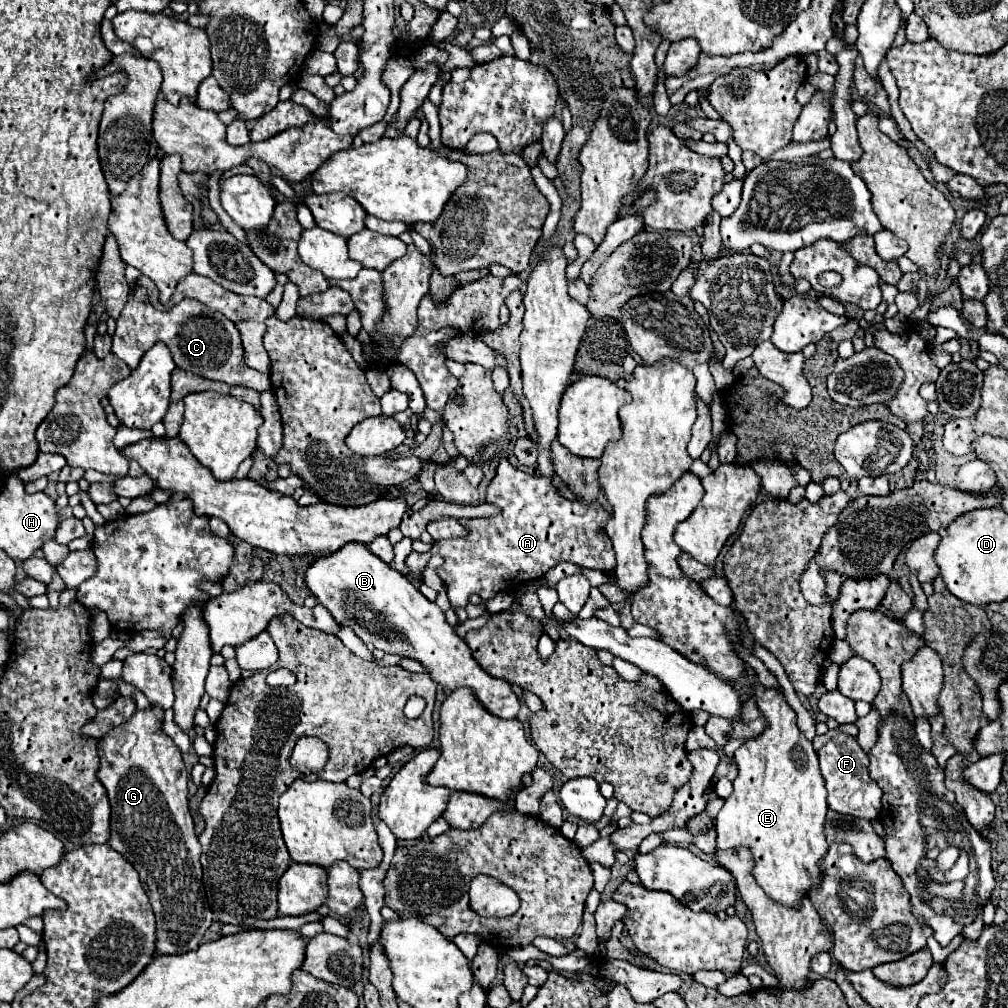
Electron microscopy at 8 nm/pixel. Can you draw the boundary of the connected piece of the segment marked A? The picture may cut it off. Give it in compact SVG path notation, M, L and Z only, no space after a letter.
M507 459L499 461L497 475L487 487L487 503L501 509L499 515L493 517L479 517L479 519L461 519L461 525L469 529L469 535L463 539L447 539L437 541L431 551L427 553L411 553L407 557L407 567L415 577L421 577L421 571L429 563L433 555L443 557L443 565L437 567L437 575L443 579L451 607L459 609L463 607L471 619L485 613L485 605L473 605L469 603L471 595L479 595L483 601L491 599L499 591L515 591L515 587L521 587L527 581L535 581L543 577L549 569L553 569L557 563L567 561L575 563L585 569L599 569L605 573L611 573L615 569L615 553L611 551L611 541L605 533L605 525L609 521L609 513L599 503L585 503L585 501L569 501L565 499L559 489L551 483L547 477L535 477L529 475L517 467L513 467Z

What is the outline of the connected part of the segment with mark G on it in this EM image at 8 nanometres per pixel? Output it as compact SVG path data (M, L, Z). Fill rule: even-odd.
M151 705L149 709L137 709L131 721L117 725L99 739L99 771L97 779L103 783L111 803L111 837L109 845L121 853L137 871L147 889L147 897L157 921L155 955L179 955L193 951L201 945L205 931L213 921L213 913L207 905L201 881L201 845L193 831L193 819L187 805L187 771L181 759L179 747L163 731L163 709Z

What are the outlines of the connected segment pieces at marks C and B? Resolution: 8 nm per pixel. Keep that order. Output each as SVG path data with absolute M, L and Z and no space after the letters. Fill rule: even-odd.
M135 287L129 291L129 299L117 317L117 329L113 335L113 353L123 359L131 369L135 369L147 349L151 349L157 341L163 341L173 355L177 367L191 371L195 375L223 381L227 385L243 385L255 391L267 391L271 387L269 375L263 375L255 369L249 369L243 363L243 347L239 339L239 331L233 321L229 321L223 313L209 311L203 303L195 299L181 299L169 311L159 311L147 301L145 287Z
M347 543L333 555L317 557L307 569L305 583L335 621L351 627L363 643L371 643L385 653L419 661L445 693L457 687L469 687L477 701L499 719L517 717L521 701L511 685L483 671L473 659L471 649L455 633L455 627L445 621L445 613L425 599L405 575L375 557L367 545Z

